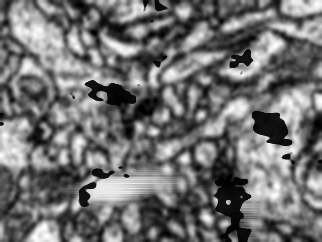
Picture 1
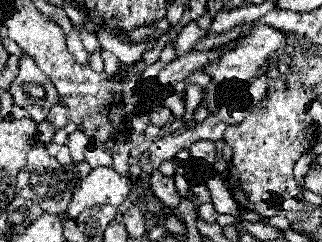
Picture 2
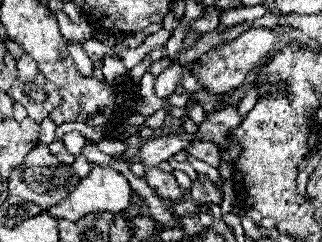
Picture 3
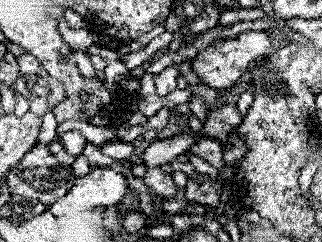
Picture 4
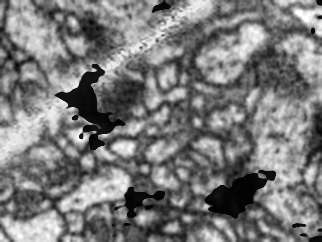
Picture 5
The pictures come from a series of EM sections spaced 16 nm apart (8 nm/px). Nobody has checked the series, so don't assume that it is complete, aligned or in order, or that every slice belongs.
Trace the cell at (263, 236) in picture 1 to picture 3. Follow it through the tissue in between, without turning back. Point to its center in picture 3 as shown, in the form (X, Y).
(251, 228)

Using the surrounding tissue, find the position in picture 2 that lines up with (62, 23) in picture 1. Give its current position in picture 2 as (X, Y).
(61, 24)

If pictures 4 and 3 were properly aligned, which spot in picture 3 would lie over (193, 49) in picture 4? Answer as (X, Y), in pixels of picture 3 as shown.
(193, 52)

